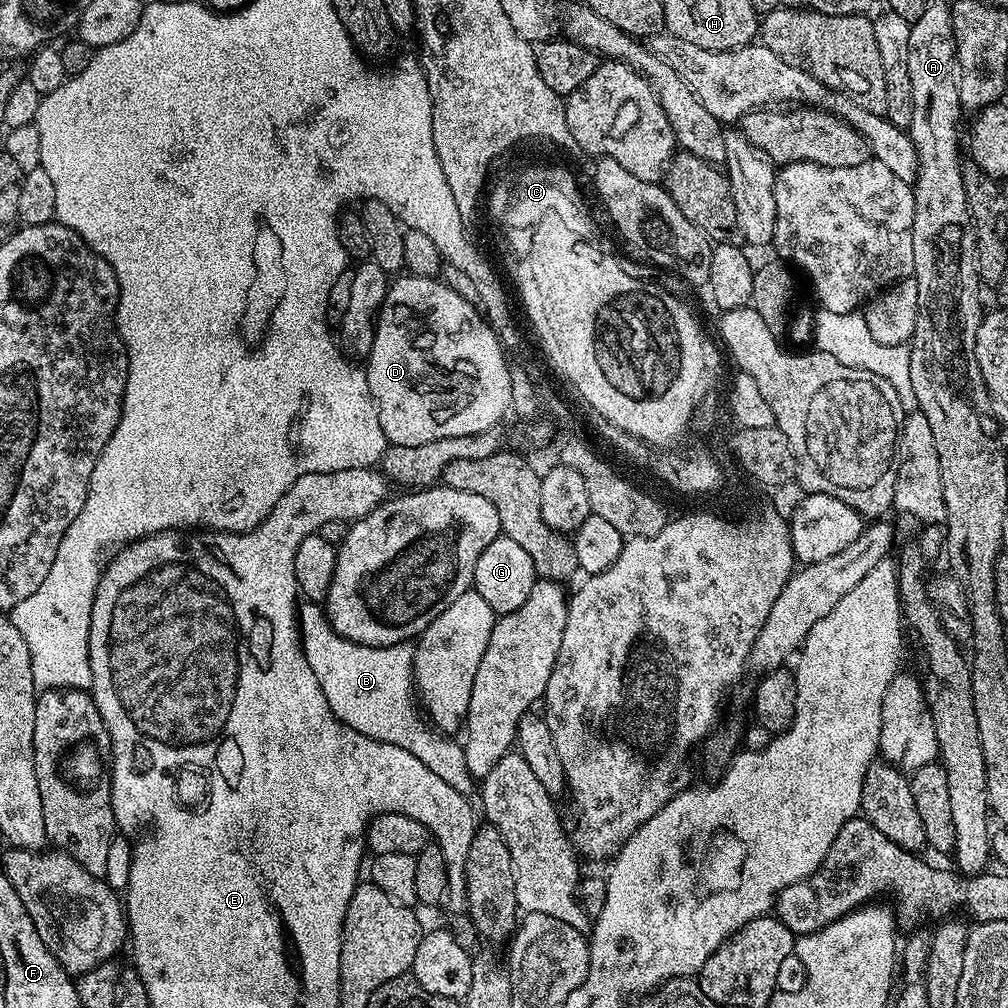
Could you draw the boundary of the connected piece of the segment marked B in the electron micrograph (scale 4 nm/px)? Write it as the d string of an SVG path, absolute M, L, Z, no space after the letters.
M308 602L305 605L305 608L303 605L298 612L304 656L310 662L310 670L314 670L314 678L318 678L318 686L322 686L322 694L326 694L326 702L330 702L330 710L334 710L336 717L358 734L366 734L366 738L374 738L378 742L390 742L390 746L402 746L402 750L414 754L414 758L418 758L422 766L426 766L433 774L438 774L438 778L442 778L446 786L454 786L454 790L468 794L468 791L474 788L474 781L466 766L463 747L457 741L455 744L451 735L433 727L418 707L418 700L414 695L413 645L405 642L389 648L371 648L355 644L342 638L332 629L319 603Z

